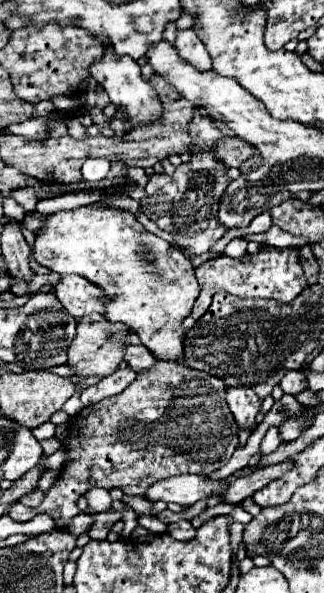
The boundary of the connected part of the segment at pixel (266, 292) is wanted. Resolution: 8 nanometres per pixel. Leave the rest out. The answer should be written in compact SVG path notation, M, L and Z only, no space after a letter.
M269 248L269 250L263 250L259 256L251 256L251 258L245 256L243 260L233 260L221 254L197 266L195 276L199 280L201 294L195 300L191 314L183 320L185 330L189 330L207 312L211 304L211 296L217 292L229 292L241 298L273 298L277 302L291 302L307 286L295 248Z

